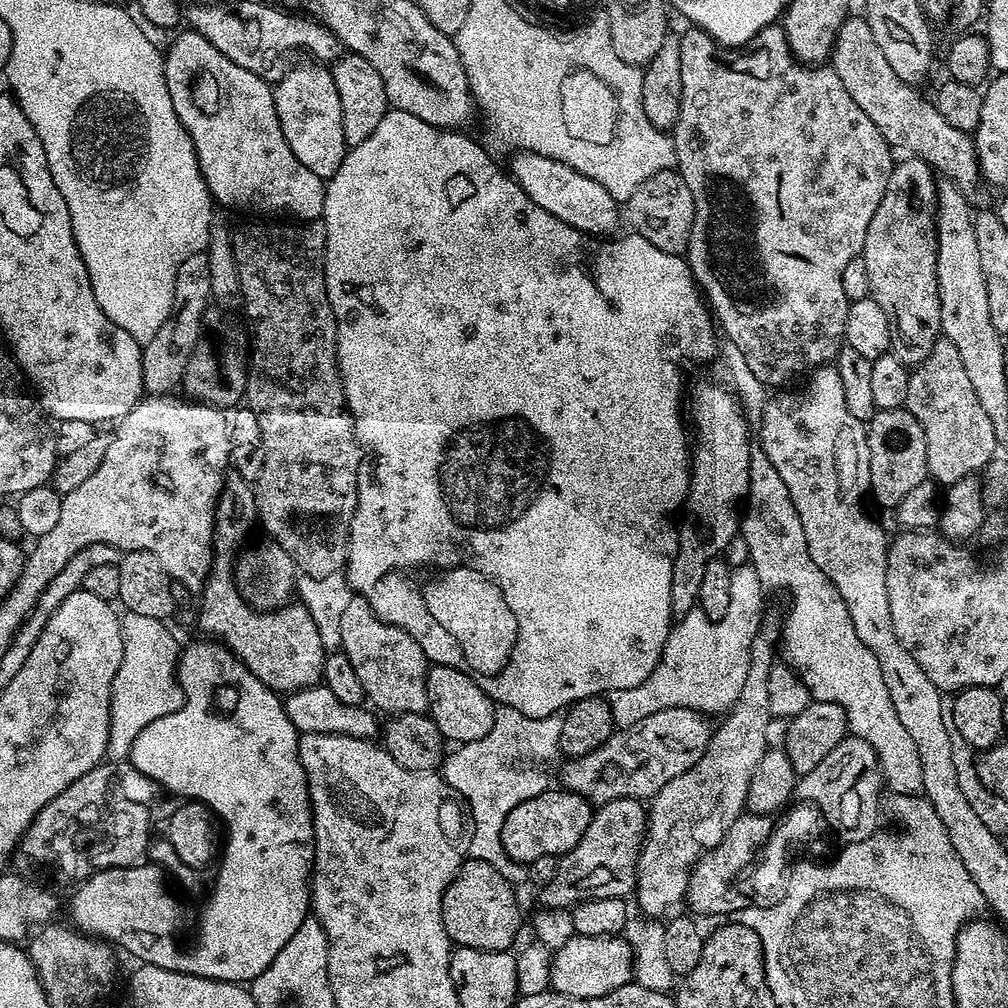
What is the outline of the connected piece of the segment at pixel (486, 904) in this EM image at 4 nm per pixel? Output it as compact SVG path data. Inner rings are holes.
M465 859L442 898L442 922L453 945L491 952L509 951L520 932L520 904L512 888L515 888L513 881L490 866L490 862Z

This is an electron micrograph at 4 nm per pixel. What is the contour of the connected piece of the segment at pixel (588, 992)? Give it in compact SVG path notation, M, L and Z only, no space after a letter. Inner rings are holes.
M620 934L615 936L572 935L562 947L555 949L552 967L549 970L551 991L583 1000L610 994L621 988L623 984L629 983L633 976L634 949Z

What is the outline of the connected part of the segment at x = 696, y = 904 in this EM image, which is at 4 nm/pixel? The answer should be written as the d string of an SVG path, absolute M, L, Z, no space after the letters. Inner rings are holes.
M743 814L726 830L724 837L692 865L688 873L686 903L700 916L724 916L732 908L732 879L757 859L772 832L773 821L766 816Z

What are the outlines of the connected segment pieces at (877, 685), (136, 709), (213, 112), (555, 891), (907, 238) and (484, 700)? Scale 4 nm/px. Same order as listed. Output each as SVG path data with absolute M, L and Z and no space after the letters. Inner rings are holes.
M759 446L753 447L748 453L748 494L746 503L742 508L742 519L738 524L738 532L742 537L744 535L744 544L748 547L747 559L750 565L758 574L761 585L772 588L785 588L788 596L792 599L792 605L788 608L788 613L784 616L784 634L782 630L782 642L784 638L784 656L800 671L800 680L806 689L809 697L817 704L841 704L844 713L848 716L848 731L851 735L862 738L866 742L870 742L870 746L876 755L878 771L882 777L883 783L888 783L888 788L892 794L896 796L914 796L922 789L922 770L924 769L924 760L918 754L918 746L914 742L914 738L910 738L910 734L906 730L906 726L902 726L902 721L898 719L898 710L894 710L894 702L890 702L890 694L886 690L886 682L882 682L882 670L878 666L878 658L874 658L874 654L862 642L862 638L858 638L858 634L854 630L854 622L850 622L850 610L846 610L846 602L842 598L842 594L838 594L838 590L830 582L830 578L826 578L826 574L822 574L822 570L816 568L816 563L810 558L808 553L808 543L806 542L806 534L802 530L802 524L798 518L798 512L794 510L794 502L790 498L790 490L786 490L786 482L782 482L782 478L778 478L778 472L774 470L774 466L764 451Z
M125 611L120 621L122 630L122 666L114 674L112 683L112 709L108 727L109 761L127 761L134 738L142 734L146 726L174 714L185 702L184 691L180 689L180 678L176 674L178 647L172 637L173 629L164 620L155 620L143 615Z
M184 30L169 46L168 52L166 48L164 77L174 110L196 147L200 172L217 205L241 208L244 212L265 212L268 218L291 218L296 222L320 220L323 217L325 181L318 174L306 170L306 166L294 158L294 150L290 150L282 134L272 88L264 76L242 70L242 66L230 62L226 54L210 46L202 34Z
M627 796L599 805L580 841L559 857L554 878L539 889L541 905L571 910L582 900L631 897L636 887L636 864L645 840L645 825L646 808L641 801Z
M908 158L904 165L893 167L891 174L886 182L886 190L882 202L878 202L878 210L874 210L874 218L870 218L870 230L866 230L866 242L862 253L862 261L864 260L864 276L868 279L868 288L870 298L874 302L878 302L878 306L882 306L882 311L885 312L886 318L890 322L890 330L892 331L892 346L890 349L891 355L897 356L902 363L915 366L923 362L929 349L935 340L941 339L942 333L940 330L940 292L936 288L936 238L934 232L934 217L938 211L936 189L938 187L937 177L934 175L933 169L929 167L926 160L921 158Z
M432 664L428 669L426 678L426 690L428 691L428 711L445 741L456 740L457 745L469 744L478 738L486 738L494 726L497 705L462 670L454 670L450 666Z

